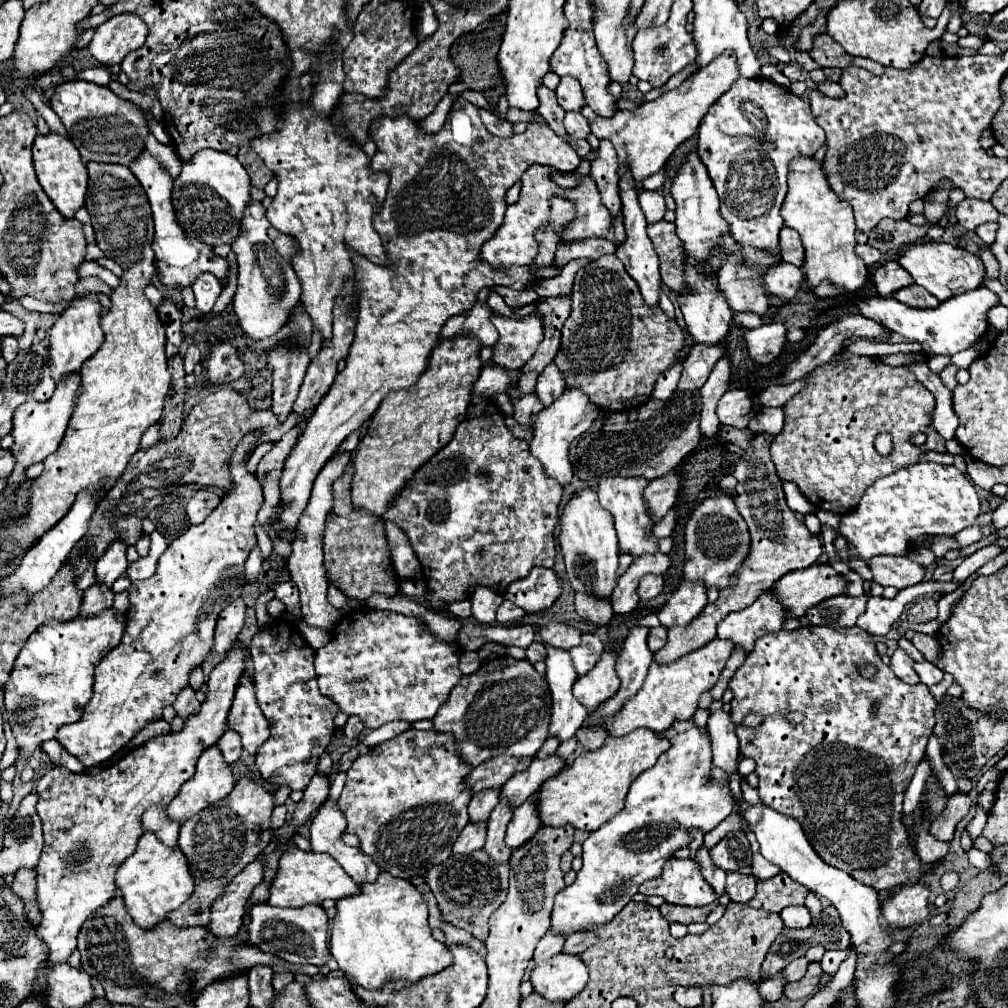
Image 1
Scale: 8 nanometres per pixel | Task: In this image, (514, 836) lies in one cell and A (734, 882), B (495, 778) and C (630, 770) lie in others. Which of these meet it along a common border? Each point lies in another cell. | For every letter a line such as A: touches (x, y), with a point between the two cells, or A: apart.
A: apart
B: apart
C: touches (537, 808)

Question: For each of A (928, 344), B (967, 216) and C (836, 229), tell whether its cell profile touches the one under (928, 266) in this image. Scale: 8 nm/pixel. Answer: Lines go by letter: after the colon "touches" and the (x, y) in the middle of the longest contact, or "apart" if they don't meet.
A: touches (962, 292)
B: apart
C: apart

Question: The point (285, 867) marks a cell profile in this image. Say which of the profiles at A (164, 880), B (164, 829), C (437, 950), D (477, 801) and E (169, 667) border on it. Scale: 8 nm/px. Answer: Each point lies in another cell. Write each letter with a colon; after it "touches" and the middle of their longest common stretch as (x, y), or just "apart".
A: apart
B: apart
C: touches (351, 895)
D: apart
E: apart

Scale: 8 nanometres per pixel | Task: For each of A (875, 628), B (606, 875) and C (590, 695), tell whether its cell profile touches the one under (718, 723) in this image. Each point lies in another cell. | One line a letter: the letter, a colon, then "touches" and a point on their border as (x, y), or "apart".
A: apart
B: touches (711, 756)
C: apart

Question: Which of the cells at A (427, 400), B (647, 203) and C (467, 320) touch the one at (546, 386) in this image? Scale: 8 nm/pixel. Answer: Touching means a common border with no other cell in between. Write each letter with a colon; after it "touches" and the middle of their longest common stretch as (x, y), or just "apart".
A: apart
B: apart
C: apart

